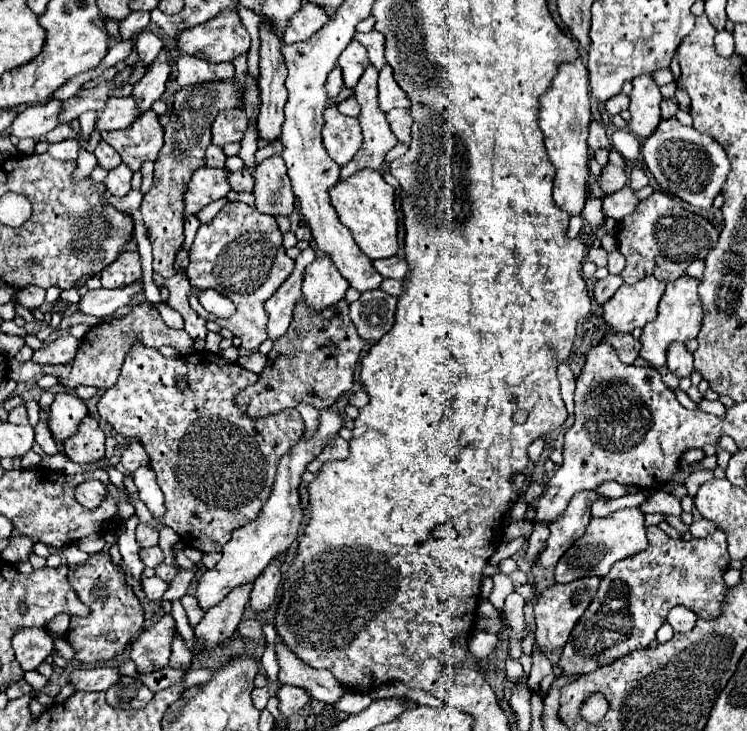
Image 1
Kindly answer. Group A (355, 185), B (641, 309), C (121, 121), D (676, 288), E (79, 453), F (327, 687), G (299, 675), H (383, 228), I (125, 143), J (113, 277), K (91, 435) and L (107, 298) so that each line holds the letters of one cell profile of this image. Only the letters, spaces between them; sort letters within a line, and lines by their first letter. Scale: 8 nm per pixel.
A H
B
C
D
E K
F G
I
J
L

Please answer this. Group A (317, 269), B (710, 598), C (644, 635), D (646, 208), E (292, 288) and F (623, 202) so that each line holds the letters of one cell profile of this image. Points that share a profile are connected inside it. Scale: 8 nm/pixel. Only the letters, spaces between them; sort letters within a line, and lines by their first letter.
A
B C
D
E
F

